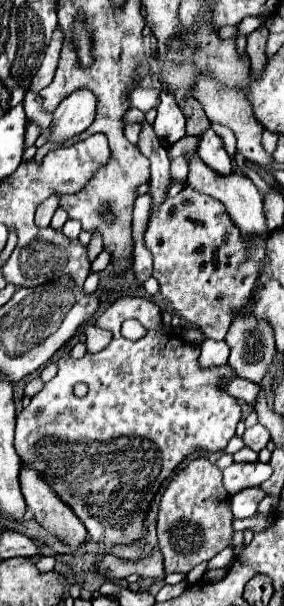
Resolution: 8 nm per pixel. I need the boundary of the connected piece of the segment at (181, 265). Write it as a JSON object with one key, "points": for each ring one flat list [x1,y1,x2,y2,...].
{"points":[[188,185,176,197,166,199,162,207,152,213,146,231,146,247,154,257,154,277,160,283,160,293,172,303,174,311,190,325,198,327,208,339,224,339,236,311,240,311,250,299,264,259,264,247,256,245,252,251,246,251,244,239,240,239,240,229,232,223,232,219,228,219,224,205]]}

